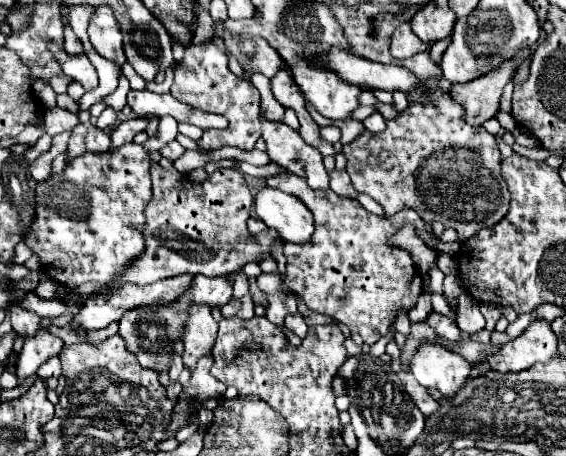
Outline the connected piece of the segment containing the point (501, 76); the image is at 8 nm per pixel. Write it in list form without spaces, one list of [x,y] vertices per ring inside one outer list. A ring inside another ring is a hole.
[[[527,48],[519,50],[513,60],[503,62],[487,76],[479,76],[479,80],[471,80],[467,84],[451,84],[447,88],[449,96],[453,96],[453,100],[463,106],[463,120],[467,124],[481,126],[485,120],[497,114],[503,86],[511,80],[513,66],[521,64],[527,52],[529,52]]]

